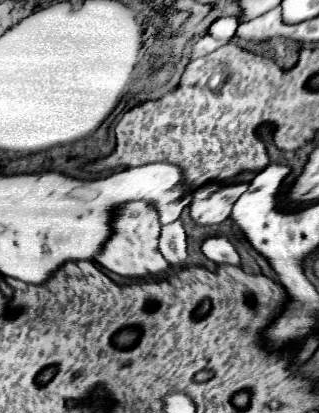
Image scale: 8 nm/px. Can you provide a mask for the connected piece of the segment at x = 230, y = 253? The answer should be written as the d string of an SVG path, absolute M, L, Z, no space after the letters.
M211 236L203 242L203 254L217 262L217 264L223 264L223 262L229 262L229 264L239 264L239 254L237 250L233 248L233 244L229 242L227 236Z

